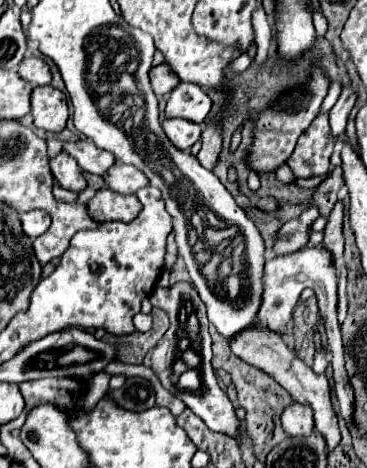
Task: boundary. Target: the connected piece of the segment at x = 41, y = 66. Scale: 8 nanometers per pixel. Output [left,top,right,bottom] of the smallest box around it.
[19,56,51,86]

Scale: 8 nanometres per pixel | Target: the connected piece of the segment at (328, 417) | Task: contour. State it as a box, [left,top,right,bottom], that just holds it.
[231,324,341,450]

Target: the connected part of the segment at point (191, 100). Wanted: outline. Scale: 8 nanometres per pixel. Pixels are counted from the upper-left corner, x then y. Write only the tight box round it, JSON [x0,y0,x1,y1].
[165,82,211,124]

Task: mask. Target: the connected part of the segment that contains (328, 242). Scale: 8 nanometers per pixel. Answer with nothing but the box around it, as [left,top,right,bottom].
[323,202,345,262]

